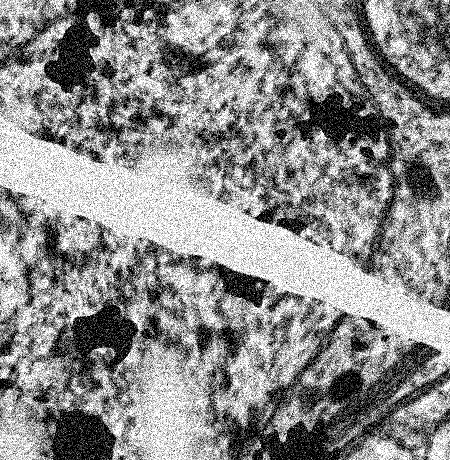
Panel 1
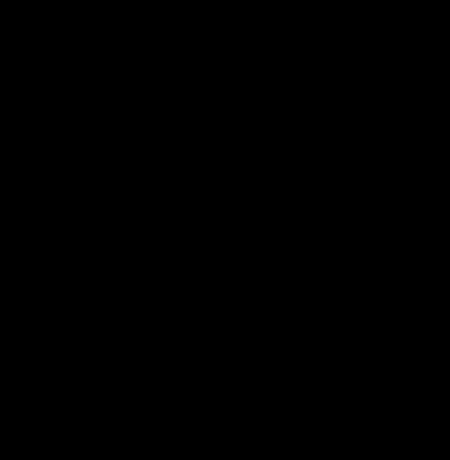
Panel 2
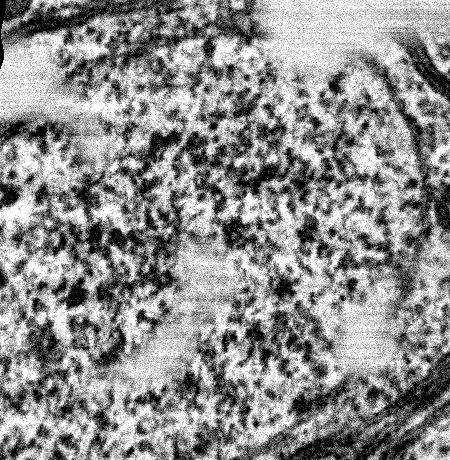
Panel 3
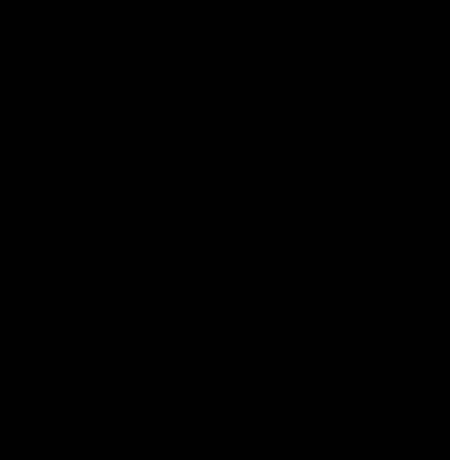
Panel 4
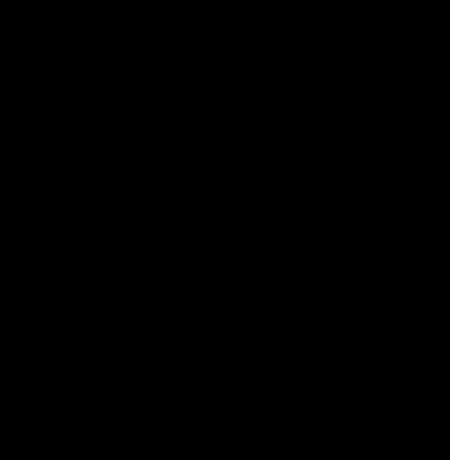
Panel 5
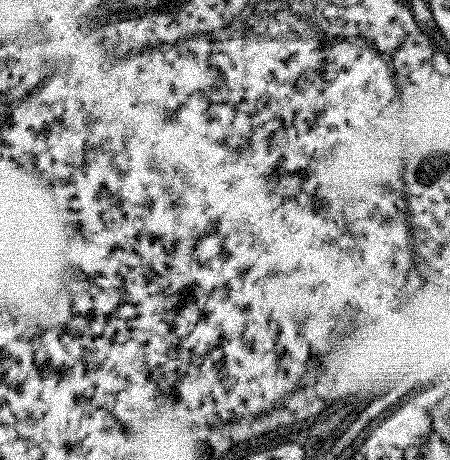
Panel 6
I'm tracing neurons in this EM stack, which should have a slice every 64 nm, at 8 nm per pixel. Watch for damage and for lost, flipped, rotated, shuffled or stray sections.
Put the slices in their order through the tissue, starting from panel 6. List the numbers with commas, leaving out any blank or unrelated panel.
6, 3, 1

